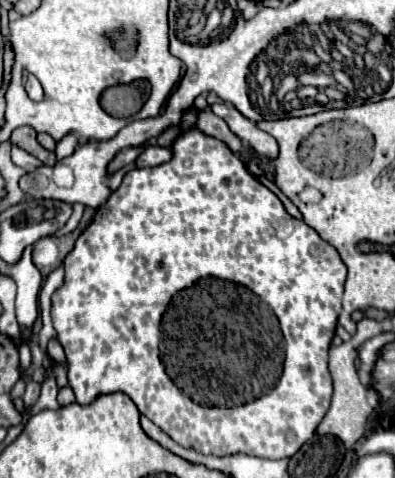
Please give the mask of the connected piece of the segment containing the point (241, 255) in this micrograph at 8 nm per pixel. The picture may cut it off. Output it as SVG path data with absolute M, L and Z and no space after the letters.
M193 128L175 140L173 158L169 162L155 168L129 170L121 186L101 208L97 208L93 222L81 232L63 266L65 282L51 298L51 316L57 338L67 356L69 386L73 388L79 404L87 406L101 394L123 392L137 404L141 414L155 422L177 444L213 456L243 452L259 458L289 458L315 434L315 428L329 410L333 394L331 376L327 370L327 352L337 326L337 316L341 312L341 294L347 268L337 250L321 240L311 226L295 220L285 210L281 200L247 170L247 166L229 150L227 144Z

